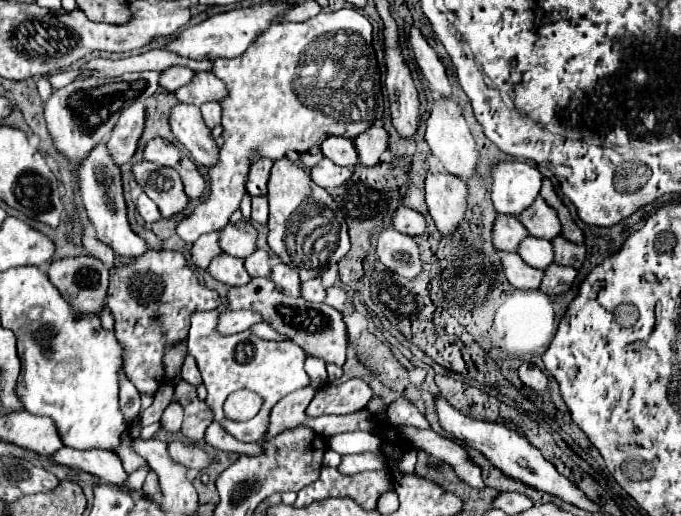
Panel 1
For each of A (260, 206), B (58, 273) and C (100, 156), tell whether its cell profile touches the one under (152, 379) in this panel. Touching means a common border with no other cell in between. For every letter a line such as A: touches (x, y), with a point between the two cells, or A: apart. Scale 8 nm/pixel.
A: apart
B: touches (108, 286)
C: touches (136, 256)

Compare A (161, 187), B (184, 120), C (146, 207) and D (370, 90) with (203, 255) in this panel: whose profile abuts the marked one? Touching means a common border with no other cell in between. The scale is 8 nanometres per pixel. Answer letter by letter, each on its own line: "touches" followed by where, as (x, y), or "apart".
A: apart
B: apart
C: apart
D: touches (204, 234)

